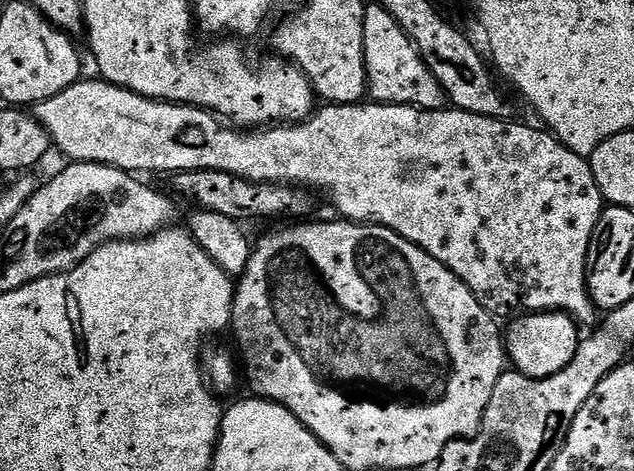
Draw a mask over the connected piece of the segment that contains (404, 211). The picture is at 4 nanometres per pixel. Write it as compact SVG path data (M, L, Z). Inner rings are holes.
M87 78L79 79L77 84L68 86L60 94L56 94L52 98L47 100L42 100L40 103L33 105L32 115L41 122L44 126L46 133L50 135L51 145L55 149L58 148L63 152L64 155L70 156L71 161L81 162L83 164L107 164L113 168L119 168L125 172L131 174L143 174L142 172L167 172L167 174L173 174L175 172L187 172L188 170L224 170L228 174L233 176L239 176L245 180L251 180L257 184L293 184L295 186L301 186L306 190L315 190L314 188L319 188L328 199L334 203L334 208L339 217L345 218L351 222L357 222L360 224L378 224L382 228L387 228L392 230L396 234L400 234L400 238L404 238L408 242L412 242L420 250L424 250L432 258L436 258L436 262L440 262L444 266L448 266L448 270L452 270L452 274L456 274L456 278L460 278L464 282L464 286L468 286L468 290L472 290L472 294L476 299L484 305L484 307L489 310L489 312L495 318L514 318L519 314L529 314L531 312L565 312L566 315L571 316L579 325L585 326L585 324L593 325L595 321L599 319L600 312L599 309L594 307L594 299L590 297L590 293L586 291L586 258L590 255L590 239L594 233L594 227L598 224L598 220L602 217L602 209L604 207L604 201L600 190L596 186L596 178L592 174L590 169L590 161L587 157L576 154L572 150L568 150L565 146L554 137L549 131L543 130L541 127L529 128L526 124L514 124L513 119L508 120L497 120L491 116L481 116L480 114L468 114L464 110L455 108L453 106L447 106L444 108L432 108L429 110L423 110L421 108L415 108L413 104L380 104L377 102L363 102L360 104L326 104L325 106L319 107L317 111L306 117L304 120L299 120L297 122L291 122L281 126L262 126L257 130L243 130L238 126L226 126L230 128L222 128L223 121L219 119L215 113L210 112L206 108L195 108L192 104L168 104L160 100L149 100L144 98L140 94L136 94L132 90L127 88L121 88L115 84L110 84L106 80L101 78L93 78L94 80L86 80Z

